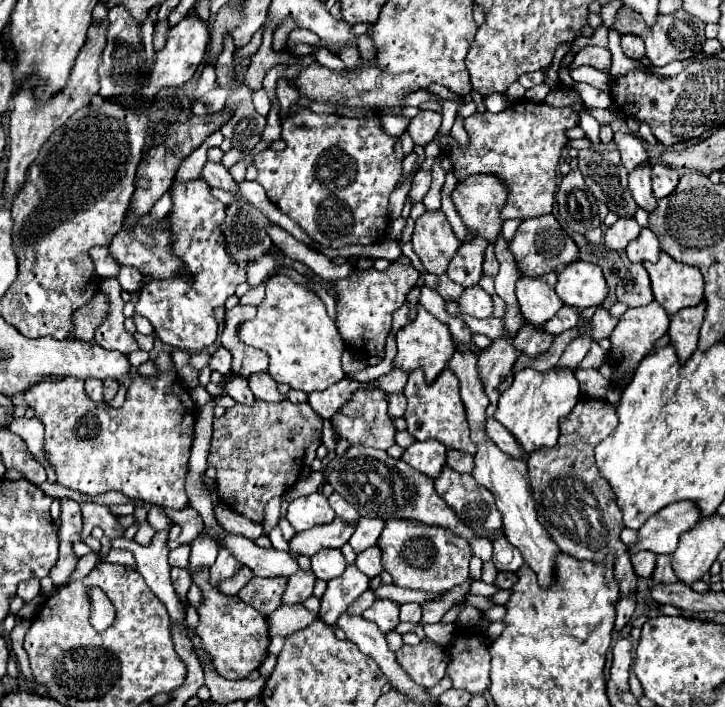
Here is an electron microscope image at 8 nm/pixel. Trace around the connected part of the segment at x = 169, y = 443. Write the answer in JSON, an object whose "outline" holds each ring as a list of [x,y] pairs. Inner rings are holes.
{"outline":[[[160,353],[154,365],[158,375],[132,377],[120,409],[94,403],[84,391],[84,381],[76,377],[44,379],[26,391],[26,405],[34,407],[46,427],[44,449],[60,485],[84,495],[120,491],[162,507],[188,507],[184,477],[198,407],[182,387],[168,353]],[[102,447],[106,447],[104,453]]]}

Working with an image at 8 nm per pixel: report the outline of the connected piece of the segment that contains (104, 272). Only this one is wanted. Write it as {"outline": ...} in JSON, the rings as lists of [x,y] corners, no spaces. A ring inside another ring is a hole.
{"outline":[[[92,247],[92,249],[90,249],[90,259],[94,261],[96,273],[98,273],[100,277],[118,277],[120,265],[118,265],[116,259],[108,253],[108,247]]]}

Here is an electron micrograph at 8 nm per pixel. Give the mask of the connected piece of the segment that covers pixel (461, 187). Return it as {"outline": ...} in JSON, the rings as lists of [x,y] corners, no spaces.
{"outline":[[[486,173],[472,175],[456,185],[456,189],[452,193],[452,201],[456,205],[458,215],[462,217],[466,227],[476,233],[476,237],[488,239],[490,243],[496,241],[496,237],[500,235],[502,225],[504,225],[504,219],[500,217],[500,209],[504,209],[504,201],[508,201],[508,185],[504,185],[504,181],[500,181],[498,177],[486,175]]]}

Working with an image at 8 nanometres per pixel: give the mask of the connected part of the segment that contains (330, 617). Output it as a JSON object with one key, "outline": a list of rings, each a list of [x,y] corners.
{"outline":[[[348,565],[340,577],[328,581],[328,589],[322,595],[322,603],[320,603],[320,617],[334,627],[338,617],[346,613],[348,605],[358,595],[362,595],[368,587],[370,587],[370,579],[364,573],[360,573],[356,565]]]}

